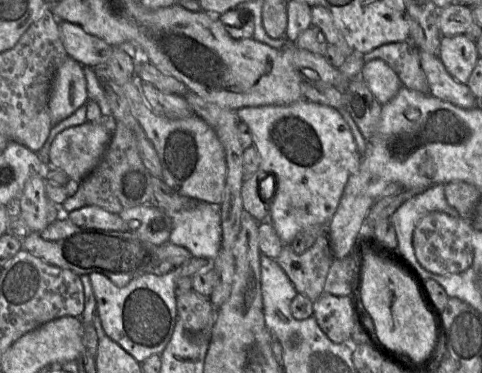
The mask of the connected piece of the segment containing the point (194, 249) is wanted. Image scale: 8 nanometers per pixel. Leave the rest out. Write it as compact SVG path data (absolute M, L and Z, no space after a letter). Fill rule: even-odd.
M199 201L192 207L167 212L172 220L169 243L185 247L193 257L217 257L222 247L219 205Z

